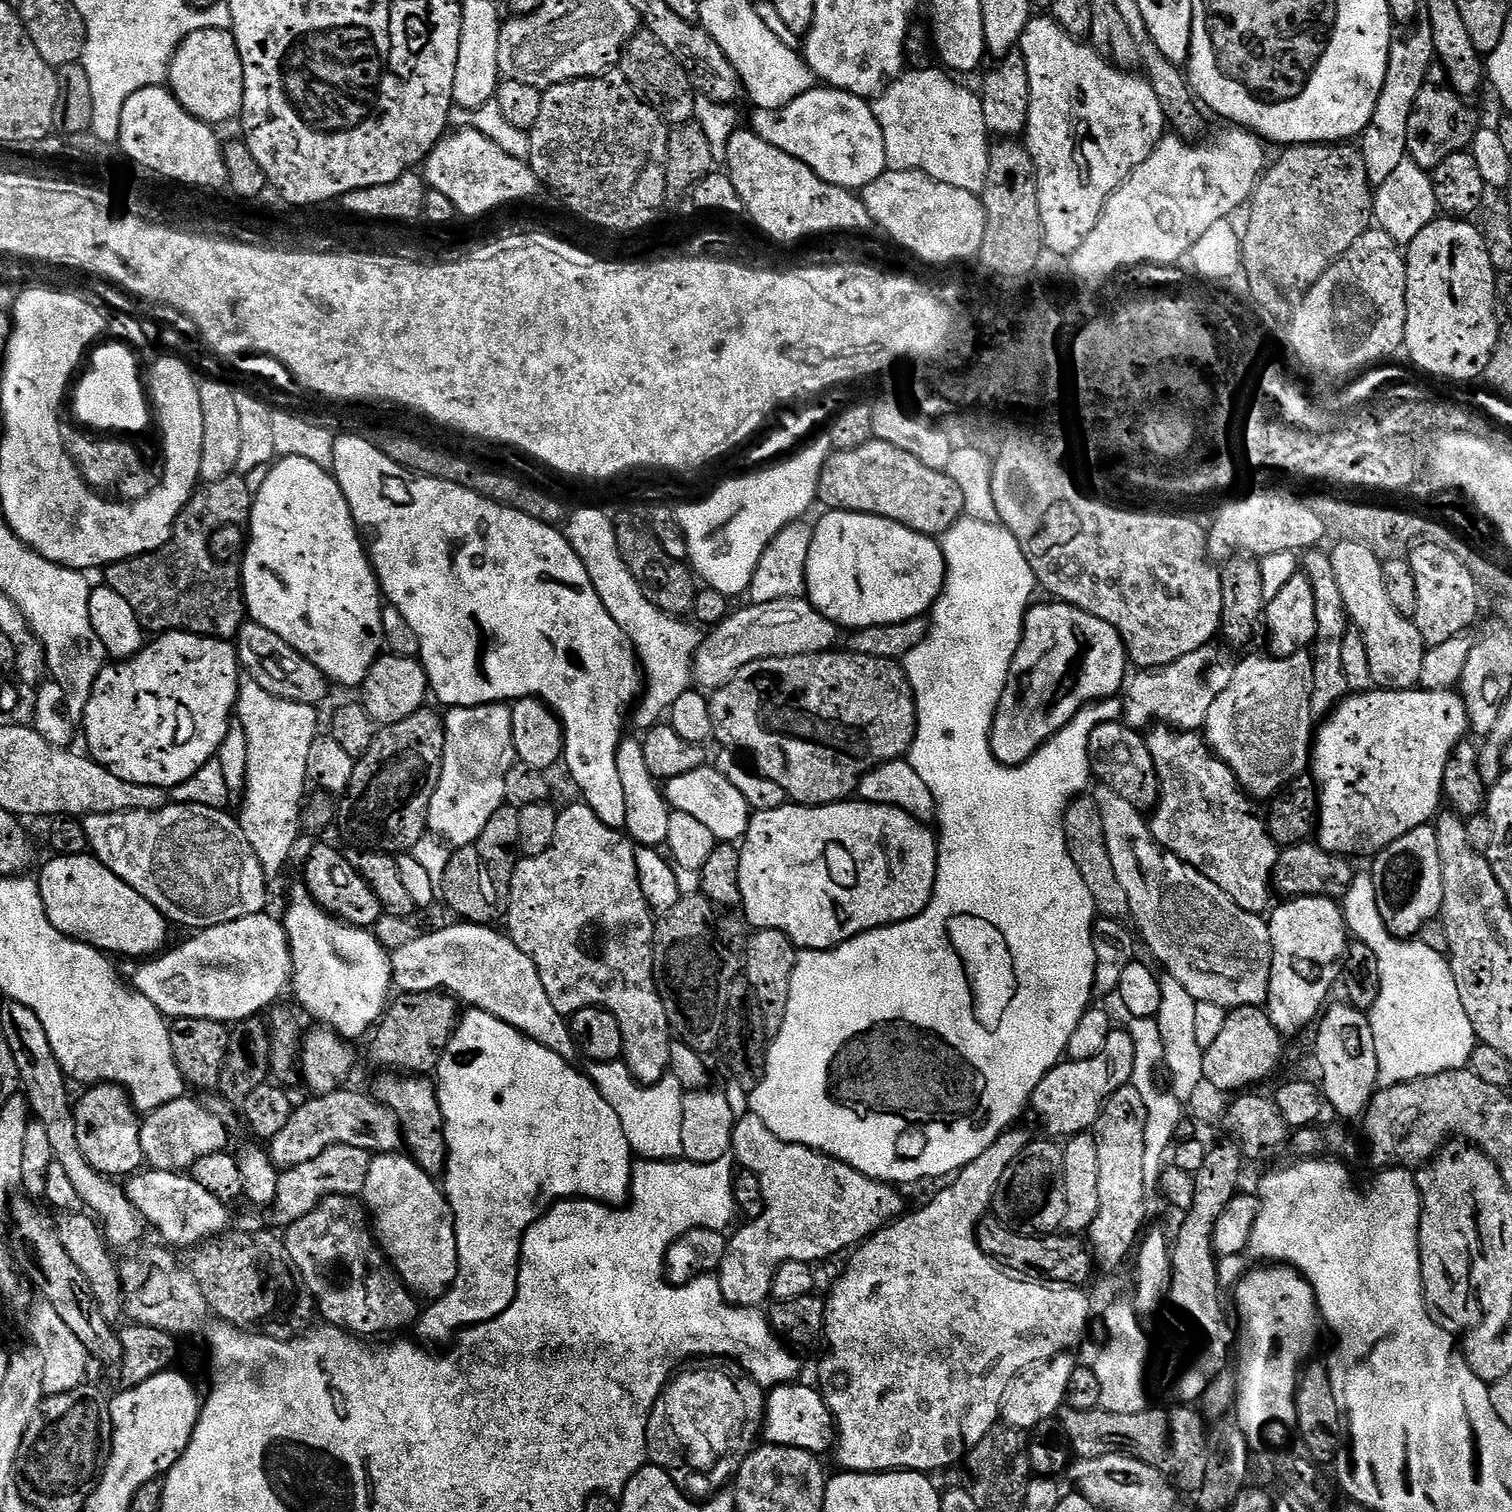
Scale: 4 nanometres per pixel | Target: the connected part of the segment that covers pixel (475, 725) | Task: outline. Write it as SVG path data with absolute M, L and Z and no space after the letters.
M507 703L479 704L473 708L448 708L442 716L444 722L444 761L436 792L428 807L428 832L439 836L453 849L466 846L486 830L486 822L494 818L499 808L505 807L506 774L518 761L514 750L512 709Z

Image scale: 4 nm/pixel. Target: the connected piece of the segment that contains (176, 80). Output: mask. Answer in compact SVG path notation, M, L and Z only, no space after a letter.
M198 30L190 34L178 46L174 54L172 64L168 68L167 87L170 89L183 108L190 115L198 118L203 124L221 126L227 120L235 121L242 110L242 98L244 97L244 71L242 70L242 58L238 54L236 39L232 36L231 31L223 32L222 30Z

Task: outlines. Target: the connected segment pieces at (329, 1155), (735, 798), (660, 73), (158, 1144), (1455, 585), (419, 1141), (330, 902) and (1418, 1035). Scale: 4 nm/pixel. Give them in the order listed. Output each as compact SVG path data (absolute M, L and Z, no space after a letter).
M330 1146L330 1150L322 1150L316 1158L302 1162L298 1166L280 1172L277 1184L276 1199L270 1212L276 1215L281 1226L298 1222L317 1208L328 1196L346 1196L356 1198L366 1186L366 1170L370 1170L373 1153L354 1146Z
M705 766L690 770L690 774L682 774L667 781L662 793L669 809L698 818L698 822L707 826L718 842L740 842L748 832L750 809L746 798L742 798L742 794L738 794L738 790L734 790L734 786L730 786L728 779L717 772L715 767Z
M641 30L628 41L618 65L619 75L632 87L637 96L648 101L665 124L675 126L687 124L696 112L698 93L693 88L690 78L686 78L686 70L678 66L674 54L662 46L658 38L647 30Z
M181 1098L147 1113L140 1125L140 1145L149 1169L187 1173L206 1154L229 1147L228 1134L219 1118L207 1112L196 1100Z
M1430 542L1416 545L1406 558L1410 562L1410 570L1414 570L1414 583L1418 586L1418 610L1414 623L1425 645L1428 648L1442 646L1442 642L1450 642L1450 638L1465 635L1480 612L1481 593L1470 570L1466 570L1450 550L1442 550L1442 546L1434 546Z
M380 1074L374 1096L400 1123L403 1143L412 1147L410 1155L416 1164L434 1178L439 1177L448 1162L448 1147L444 1141L435 1083L416 1074Z
M316 844L309 850L302 883L319 908L323 908L329 916L351 924L353 928L372 930L382 915L378 894L374 894L366 878L354 870L347 855L343 851L340 853L332 844Z
M1357 871L1350 890L1342 897L1344 922L1355 939L1361 940L1378 958L1380 993L1368 1021L1378 1054L1378 1084L1389 1088L1434 1074L1467 1068L1477 1038L1470 1017L1458 998L1451 963L1443 951L1423 944L1423 939L1398 940L1388 933L1378 914L1378 898L1371 871Z

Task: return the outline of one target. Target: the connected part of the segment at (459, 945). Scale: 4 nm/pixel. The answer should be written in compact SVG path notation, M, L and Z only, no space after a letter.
M455 922L448 928L437 927L436 932L425 931L416 937L412 942L402 946L400 949L394 949L390 952L390 961L392 964L392 982L393 985L401 993L406 992L435 992L443 990L456 997L457 1001L463 1002L465 1005L471 1006L473 1009L490 1014L494 1018L498 1018L502 1022L506 1022L510 1026L514 1026L519 1032L525 1032L530 1038L537 1040L542 1046L546 1046L550 1050L554 1050L554 1054L558 1054L567 1064L576 1064L578 1058L578 1045L573 1037L569 1021L562 1014L558 1014L558 1010L554 1010L554 1002L550 1002L550 997L546 995L546 986L542 986L542 978L538 978L538 970L534 966L534 962L522 950L518 950L518 946L503 931L495 932L497 929L492 926L483 924L470 924L467 922Z

